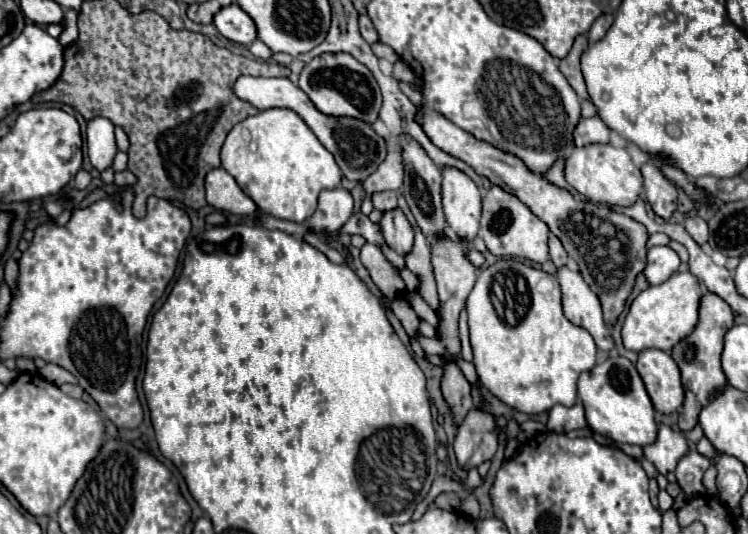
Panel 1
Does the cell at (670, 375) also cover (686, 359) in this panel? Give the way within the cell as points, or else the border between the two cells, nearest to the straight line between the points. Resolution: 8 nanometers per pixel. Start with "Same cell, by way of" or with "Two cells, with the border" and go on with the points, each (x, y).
Two cells, with the border (671, 354), (676, 364), (680, 367), (682, 384), (685, 388), (684, 405), (679, 412)

